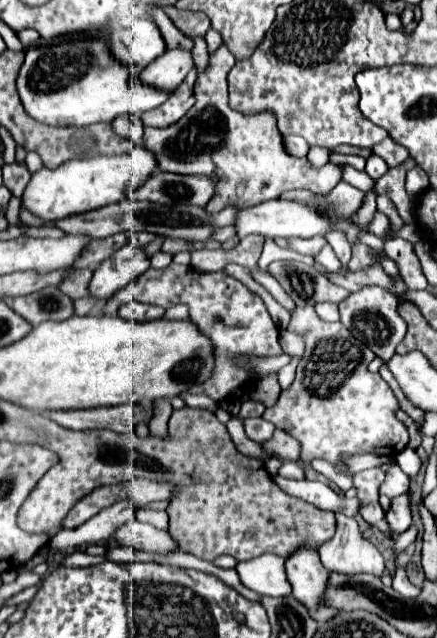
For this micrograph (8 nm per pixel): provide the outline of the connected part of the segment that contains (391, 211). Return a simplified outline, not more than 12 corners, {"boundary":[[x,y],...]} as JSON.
{"boundary":[[387,195],[376,199],[377,210],[385,214],[394,231],[404,222]]}

